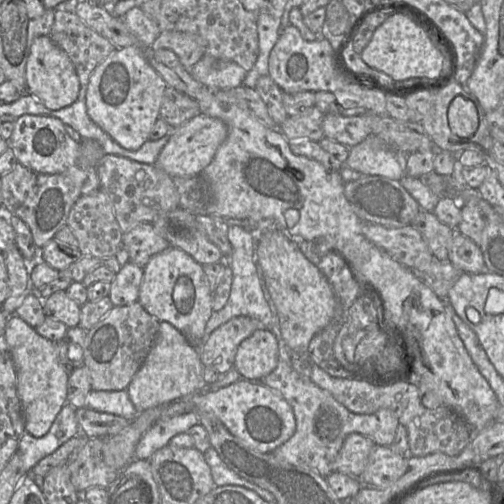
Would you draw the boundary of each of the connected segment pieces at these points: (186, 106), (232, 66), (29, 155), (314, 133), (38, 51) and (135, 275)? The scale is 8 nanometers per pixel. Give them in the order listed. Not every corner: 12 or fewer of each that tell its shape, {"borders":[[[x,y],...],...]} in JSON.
{"borders":[[[165,89],[159,119],[177,128],[200,113],[195,99]],[[205,56],[192,77],[215,89],[243,85],[247,71],[232,61]],[[22,115],[6,139],[19,164],[63,174],[82,149],[60,119]],[[314,106],[279,126],[288,140],[319,142],[324,114]],[[49,36],[36,38],[25,92],[50,109],[81,98],[72,61]],[[126,262],[111,281],[114,306],[137,302],[143,270]]]}

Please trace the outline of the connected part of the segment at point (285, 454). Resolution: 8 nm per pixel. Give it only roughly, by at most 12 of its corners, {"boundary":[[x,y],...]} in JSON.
{"boundary":[[285,346],[259,382],[280,393],[294,434],[272,452],[327,477],[351,433],[390,446],[391,410],[350,411],[301,375]]}

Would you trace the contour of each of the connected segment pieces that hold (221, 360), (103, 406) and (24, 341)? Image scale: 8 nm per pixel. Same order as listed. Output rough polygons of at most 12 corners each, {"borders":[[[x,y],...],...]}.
{"borders":[[[238,316],[216,328],[198,349],[202,365],[234,368],[241,342],[263,324]],[[91,390],[85,408],[134,418],[126,390]],[[16,314],[3,336],[25,431],[48,433],[67,401],[55,342]]]}

